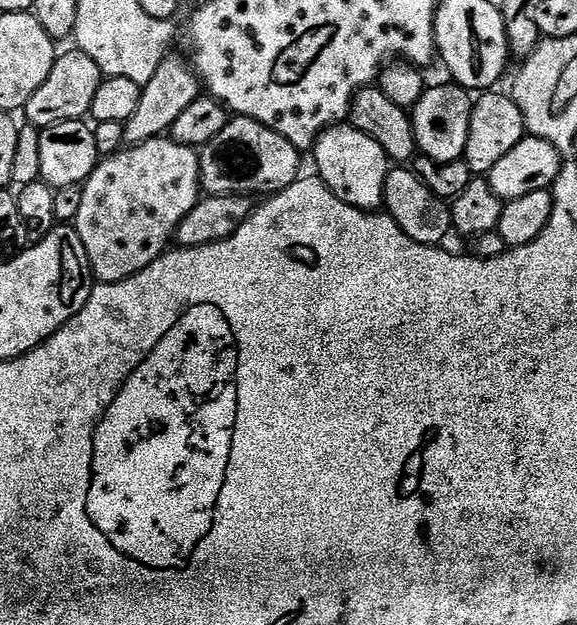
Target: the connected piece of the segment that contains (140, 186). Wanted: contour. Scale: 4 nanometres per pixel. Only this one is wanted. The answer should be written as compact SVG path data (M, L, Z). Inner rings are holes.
M169 135L153 137L139 145L123 147L111 157L101 158L92 175L82 185L80 211L72 228L84 243L86 258L90 264L93 280L98 283L123 281L148 267L167 252L178 230L180 219L196 207L200 199L199 150L182 145Z

